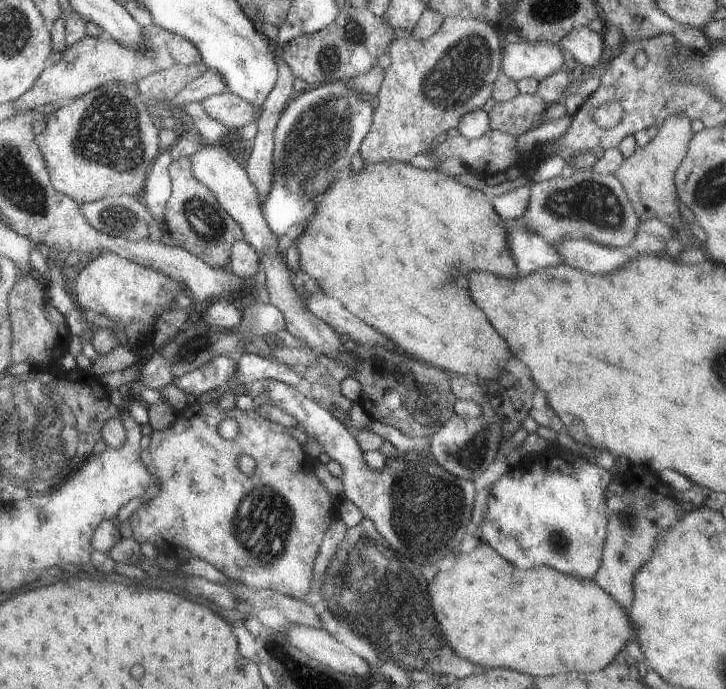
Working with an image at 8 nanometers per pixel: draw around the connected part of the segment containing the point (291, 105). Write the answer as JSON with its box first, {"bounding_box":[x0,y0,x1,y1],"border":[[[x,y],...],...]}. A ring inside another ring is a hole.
{"bounding_box":[260,82,374,239],"border":[[[326,82],[308,86],[307,89],[295,94],[283,108],[273,133],[271,188],[260,207],[267,228],[278,239],[289,226],[304,224],[311,212],[315,212],[315,198],[324,194],[325,188],[335,178],[344,176],[349,171],[351,158],[358,151],[360,142],[369,132],[372,123],[374,109],[368,100],[356,98],[347,83]]]}

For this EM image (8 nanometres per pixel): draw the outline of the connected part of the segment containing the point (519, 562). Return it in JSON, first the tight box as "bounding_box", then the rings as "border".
{"bounding_box":[475,444,612,580],"border":[[[549,444],[547,449],[534,457],[508,467],[505,474],[491,484],[479,528],[475,522],[477,536],[481,532],[481,540],[517,568],[551,566],[565,574],[591,580],[599,570],[602,556],[606,535],[606,498],[603,491],[612,480],[611,476],[609,471],[587,462],[586,458],[569,454],[569,449],[563,450],[560,446]]]}

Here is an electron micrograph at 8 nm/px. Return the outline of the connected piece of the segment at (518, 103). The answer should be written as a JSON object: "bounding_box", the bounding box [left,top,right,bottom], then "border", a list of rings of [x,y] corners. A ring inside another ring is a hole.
{"bounding_box":[487,92,546,137],"border":[[[518,92],[513,98],[495,102],[491,106],[487,112],[488,125],[493,130],[518,137],[543,122],[541,114],[545,112],[546,107],[545,102],[535,93]]]}

